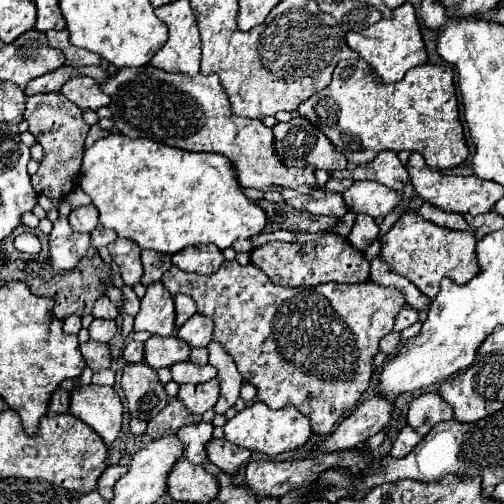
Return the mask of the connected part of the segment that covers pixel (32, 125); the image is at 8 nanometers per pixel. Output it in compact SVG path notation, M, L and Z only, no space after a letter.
M37 93L27 99L25 121L29 123L29 131L35 135L37 143L41 143L45 151L39 171L31 177L33 189L39 195L51 199L61 199L69 195L79 179L79 167L85 151L85 137L89 131L89 125L83 121L79 107L75 107L75 103L67 103L67 99L63 99L63 93Z

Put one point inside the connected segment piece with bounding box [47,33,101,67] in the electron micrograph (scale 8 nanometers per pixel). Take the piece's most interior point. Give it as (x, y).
(77, 57)

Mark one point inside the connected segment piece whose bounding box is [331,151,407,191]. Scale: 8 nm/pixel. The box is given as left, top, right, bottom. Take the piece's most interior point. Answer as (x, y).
(386, 168)

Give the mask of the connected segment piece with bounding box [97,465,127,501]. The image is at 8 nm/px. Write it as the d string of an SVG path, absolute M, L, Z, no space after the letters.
M111 465L111 467L107 467L107 469L103 471L103 475L99 477L99 481L97 481L97 491L99 491L99 495L109 501L109 499L113 497L113 485L115 485L117 479L123 477L125 473L127 473L127 467L125 467L125 465Z

